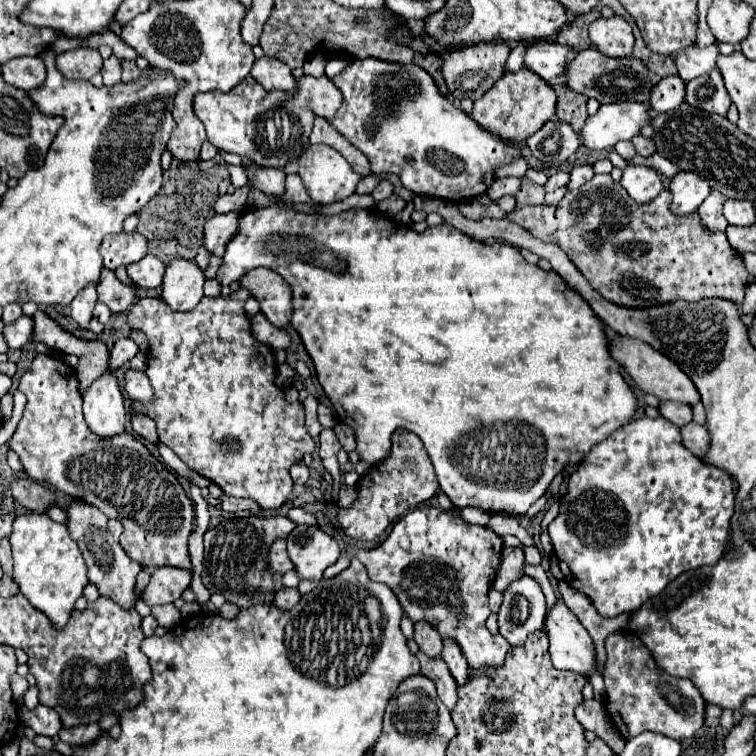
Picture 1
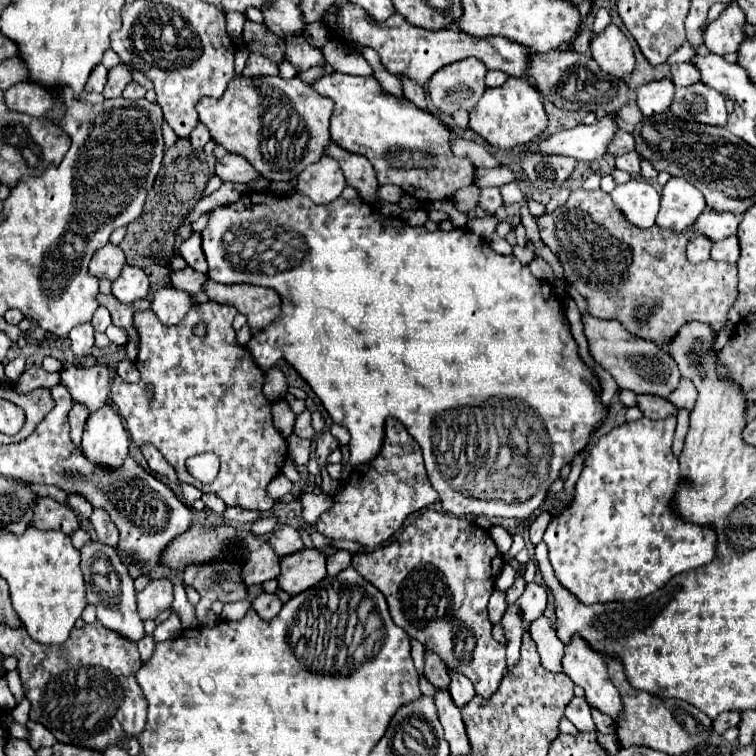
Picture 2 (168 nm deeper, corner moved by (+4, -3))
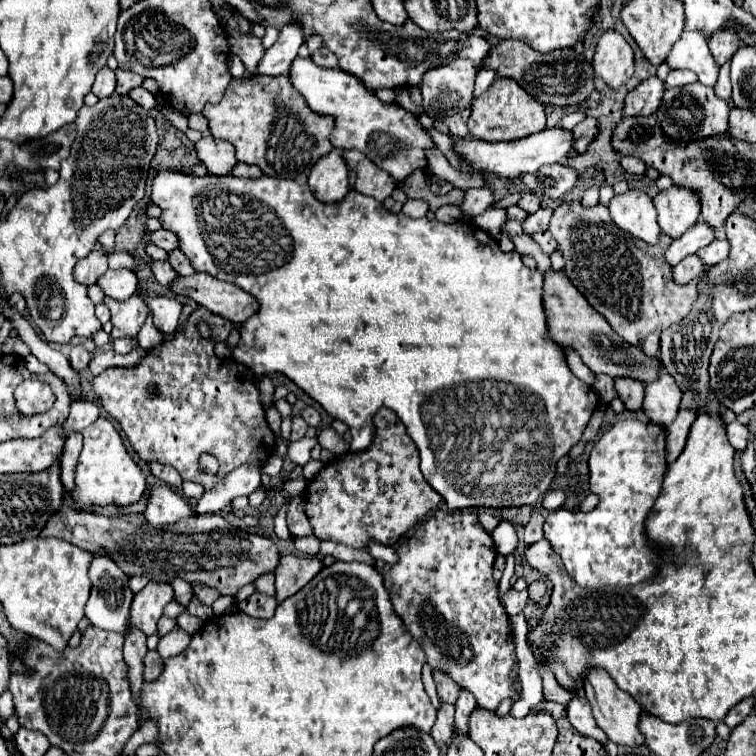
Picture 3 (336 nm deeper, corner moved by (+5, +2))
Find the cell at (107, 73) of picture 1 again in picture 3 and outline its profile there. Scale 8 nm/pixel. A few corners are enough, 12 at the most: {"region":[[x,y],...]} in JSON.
{"region":[[117,69],[117,93],[129,95],[141,87],[143,77]]}

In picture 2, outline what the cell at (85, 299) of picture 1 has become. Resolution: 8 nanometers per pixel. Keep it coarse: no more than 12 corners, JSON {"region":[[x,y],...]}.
{"region":[[90,322],[78,324],[68,334],[76,360],[94,346]]}

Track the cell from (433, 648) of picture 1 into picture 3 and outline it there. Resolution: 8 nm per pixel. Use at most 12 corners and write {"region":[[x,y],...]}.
{"region":[[433,673],[439,699],[455,705],[461,689],[443,673]]}

